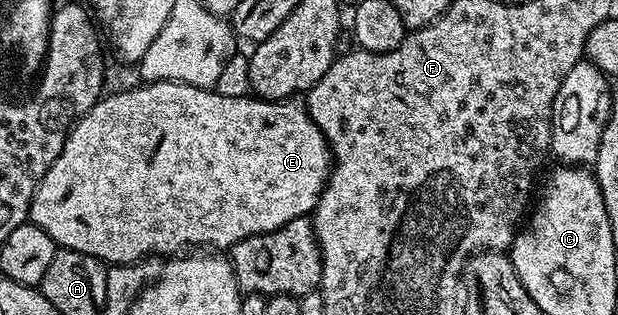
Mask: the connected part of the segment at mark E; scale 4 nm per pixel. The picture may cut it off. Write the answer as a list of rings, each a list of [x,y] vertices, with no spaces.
[[[151,81],[138,83],[135,89],[122,89],[119,93],[107,92],[99,97],[98,102],[83,117],[74,122],[70,132],[66,134],[66,142],[60,155],[36,187],[30,204],[29,224],[44,230],[54,241],[55,246],[92,255],[107,266],[112,266],[133,265],[134,262],[149,258],[151,255],[162,255],[158,253],[174,255],[179,251],[189,250],[186,249],[189,245],[209,247],[214,251],[226,251],[230,246],[240,243],[240,239],[271,233],[284,227],[284,223],[292,219],[313,214],[320,195],[326,187],[326,180],[330,178],[332,158],[330,147],[326,144],[326,137],[306,112],[305,104],[298,99],[263,101],[257,95],[229,97],[226,93],[218,92],[214,89],[201,89],[175,81]]]

